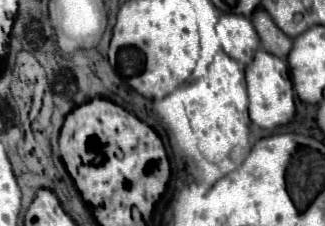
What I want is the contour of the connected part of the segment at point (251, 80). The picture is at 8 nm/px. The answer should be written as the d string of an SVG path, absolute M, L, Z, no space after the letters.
M257 50L253 56L251 66L245 66L245 80L247 80L247 92L249 92L249 118L259 128L275 128L281 124L287 124L295 114L295 100L293 100L293 86L289 80L289 70L285 60L265 52Z

